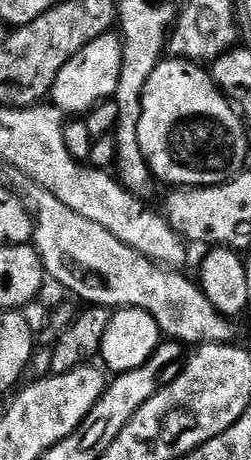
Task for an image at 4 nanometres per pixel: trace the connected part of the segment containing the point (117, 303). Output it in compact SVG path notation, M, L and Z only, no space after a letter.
M19 179L16 191L22 198L22 203L34 217L34 249L40 254L42 267L45 268L47 277L58 284L63 284L68 291L80 299L86 300L87 305L117 310L120 308L139 308L152 318L156 318L158 329L162 331L163 337L177 340L183 346L201 346L204 344L229 344L235 339L234 324L231 317L220 314L212 302L202 292L201 287L193 279L181 276L181 271L170 266L163 266L157 260L150 260L144 254L140 254L132 246L124 246L116 234L108 234L104 226L90 221L88 218L76 214L76 210L68 210L56 194L44 190L34 180Z

